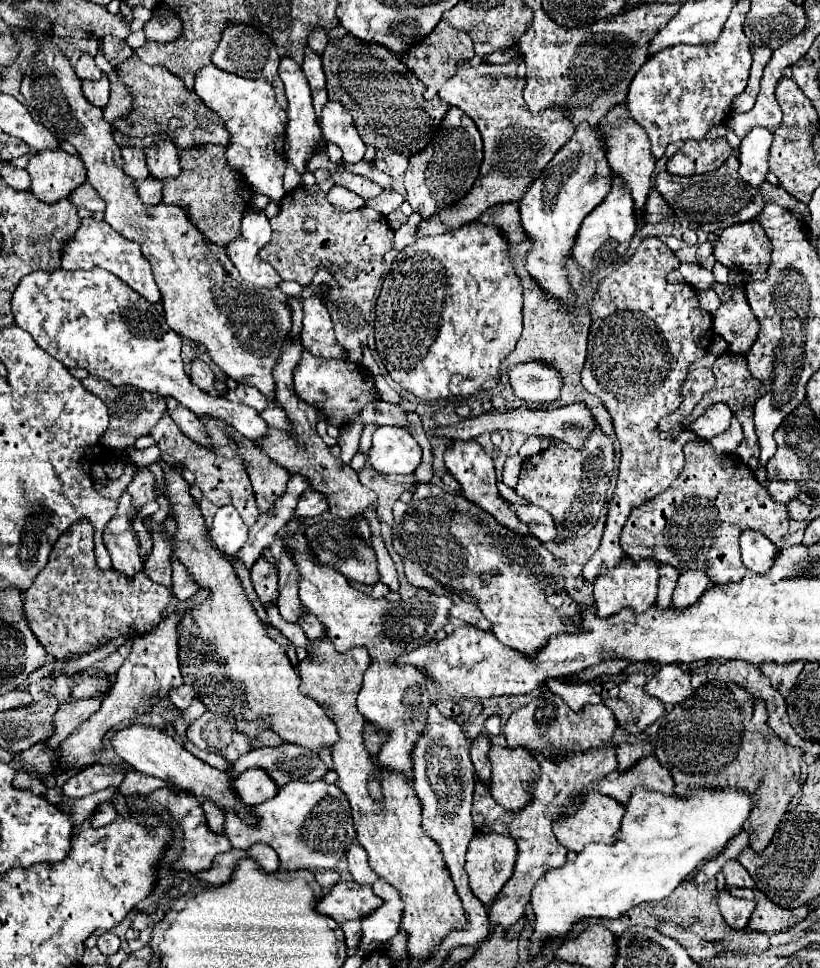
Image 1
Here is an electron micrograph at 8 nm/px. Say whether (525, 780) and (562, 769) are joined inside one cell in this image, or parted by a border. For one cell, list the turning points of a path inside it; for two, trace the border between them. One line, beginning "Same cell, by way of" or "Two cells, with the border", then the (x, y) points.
Two cells, with the border (523, 808), (525, 808), (527, 804), (531, 803), (535, 782), (536, 779), (539, 779), (540, 766), (539, 762), (535, 760), (534, 755)

